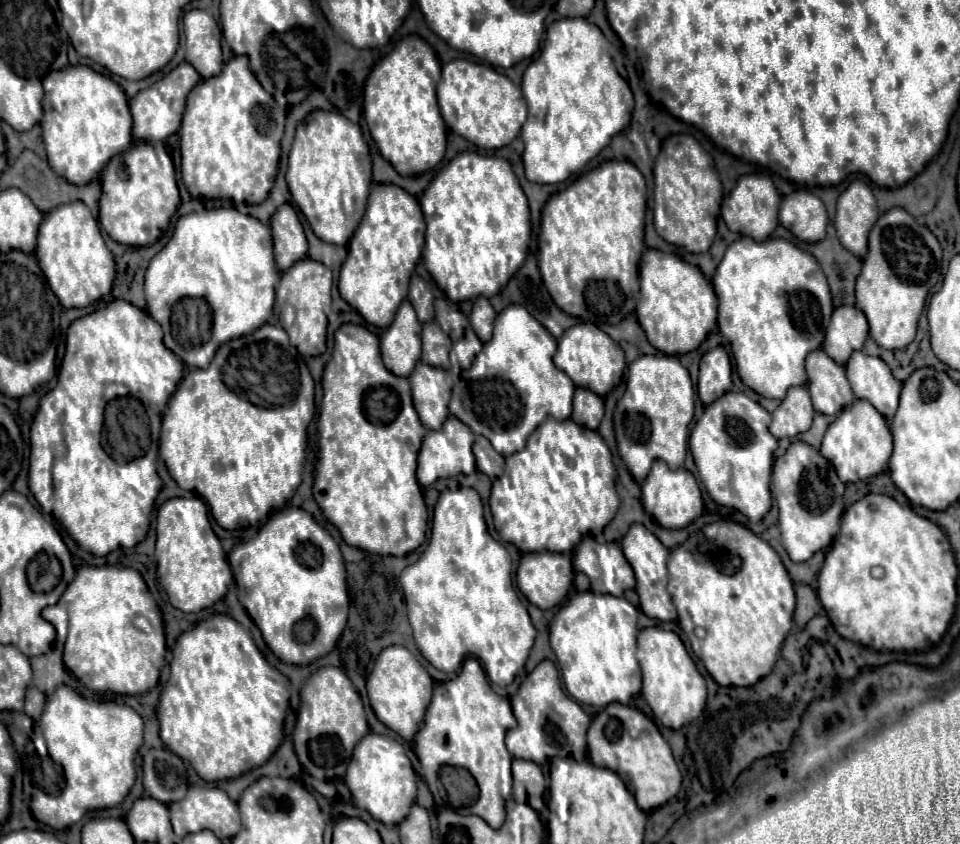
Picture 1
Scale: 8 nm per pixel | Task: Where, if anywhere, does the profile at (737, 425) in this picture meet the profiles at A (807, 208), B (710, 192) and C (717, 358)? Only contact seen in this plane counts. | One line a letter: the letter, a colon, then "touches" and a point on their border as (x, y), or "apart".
A: apart
B: apart
C: touches (724, 392)

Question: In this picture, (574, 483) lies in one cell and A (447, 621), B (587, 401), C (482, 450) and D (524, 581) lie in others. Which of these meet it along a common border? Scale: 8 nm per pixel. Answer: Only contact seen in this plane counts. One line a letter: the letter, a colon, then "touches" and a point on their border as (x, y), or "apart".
A: touches (499, 539)
B: touches (581, 425)
C: touches (503, 469)
D: touches (548, 551)

